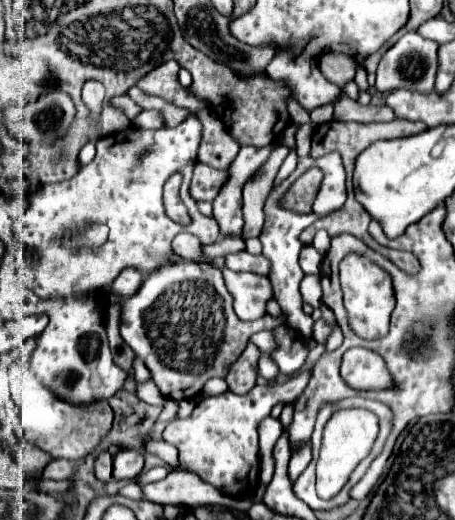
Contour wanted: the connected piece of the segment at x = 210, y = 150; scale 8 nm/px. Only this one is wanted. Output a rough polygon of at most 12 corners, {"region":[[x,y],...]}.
{"region":[[210,108],[195,115],[204,131],[198,162],[228,168],[240,146]]}

